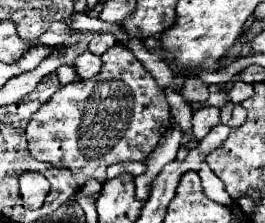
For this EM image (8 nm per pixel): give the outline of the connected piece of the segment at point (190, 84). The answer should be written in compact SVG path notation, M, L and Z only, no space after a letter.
M198 77L194 79L186 79L184 87L182 87L182 97L188 101L188 103L204 103L208 99L208 85L202 83Z

